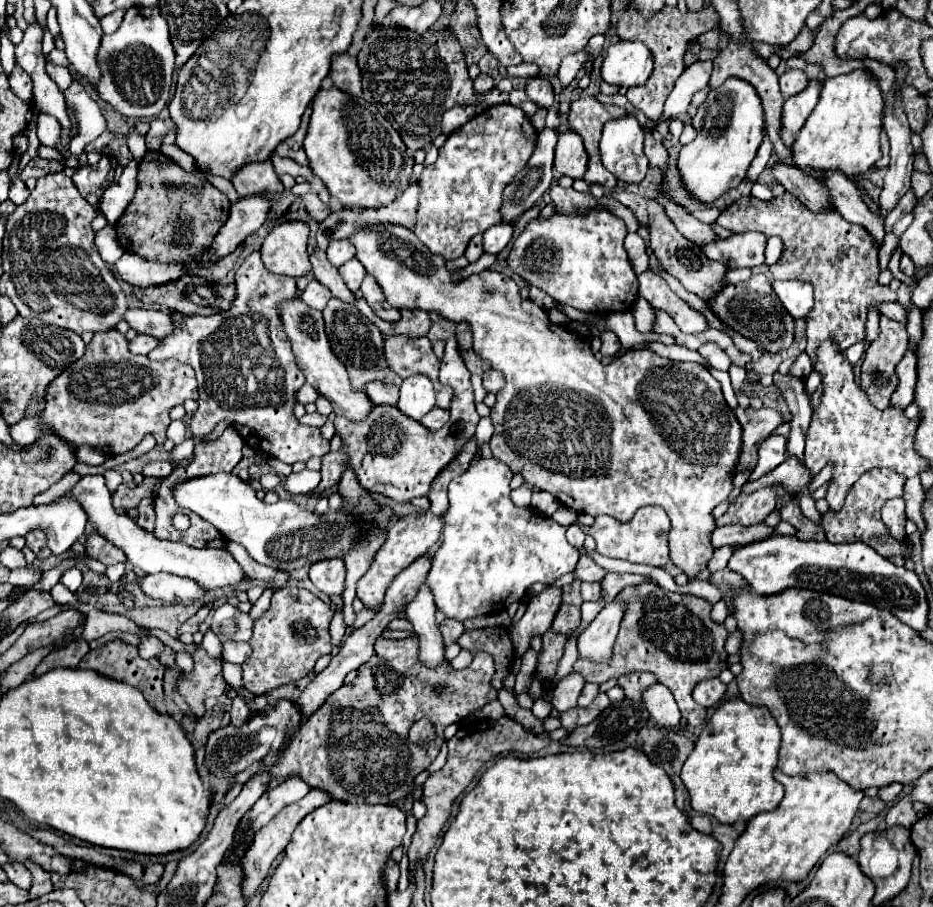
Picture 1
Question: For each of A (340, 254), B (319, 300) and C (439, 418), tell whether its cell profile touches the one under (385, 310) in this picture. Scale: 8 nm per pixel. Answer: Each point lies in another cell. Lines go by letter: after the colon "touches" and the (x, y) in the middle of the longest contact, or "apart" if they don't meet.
A: apart
B: apart
C: apart

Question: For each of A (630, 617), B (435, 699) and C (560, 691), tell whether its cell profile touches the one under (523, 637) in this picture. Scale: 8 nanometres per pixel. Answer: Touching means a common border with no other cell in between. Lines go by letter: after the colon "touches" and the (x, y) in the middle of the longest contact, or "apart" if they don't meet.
A: apart
B: apart
C: apart

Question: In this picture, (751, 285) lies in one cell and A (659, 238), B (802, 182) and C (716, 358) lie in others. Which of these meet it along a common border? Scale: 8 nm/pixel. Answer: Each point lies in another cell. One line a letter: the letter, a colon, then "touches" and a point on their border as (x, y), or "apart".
A: touches (717, 294)
B: apart
C: apart

